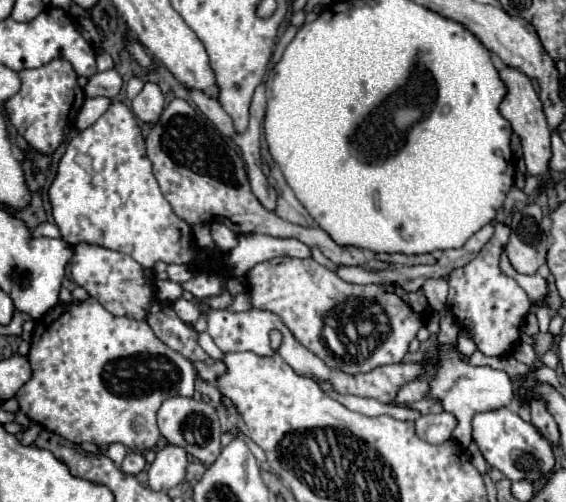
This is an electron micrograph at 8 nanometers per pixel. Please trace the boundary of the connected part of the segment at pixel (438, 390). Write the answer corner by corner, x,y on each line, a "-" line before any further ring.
444,312
440,318
440,346
442,346
442,354
438,356
438,372
436,376
430,380
430,394
432,398
442,400
444,410
454,414
458,420
456,430
452,432
452,438
468,448
470,440
472,440
472,426
470,426
470,418
478,412
486,412
486,410
498,410
502,406
508,406
514,402
516,392
514,392
514,382
512,378
502,372
502,370
494,370
490,366
470,366
466,362
462,362
462,358
454,352
452,342
458,336
458,322
450,312

